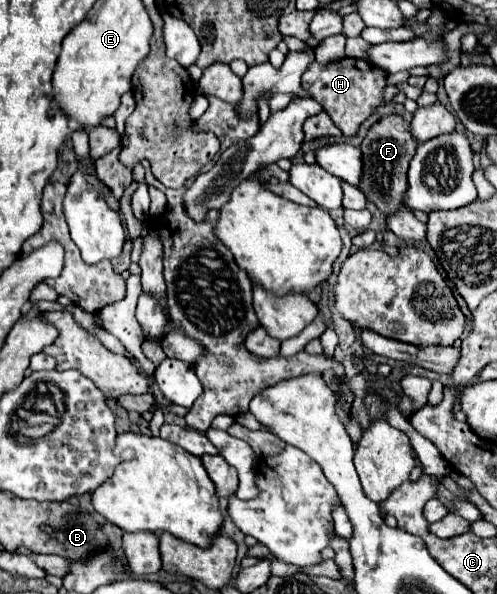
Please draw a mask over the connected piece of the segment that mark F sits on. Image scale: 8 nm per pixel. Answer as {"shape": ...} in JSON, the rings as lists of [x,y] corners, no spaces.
{"shape":[[[397,114],[381,118],[367,134],[361,144],[363,152],[363,180],[359,190],[385,214],[393,214],[399,206],[403,206],[403,196],[407,192],[407,168],[411,158],[415,156],[415,148],[419,142],[411,136],[409,122]]]}

